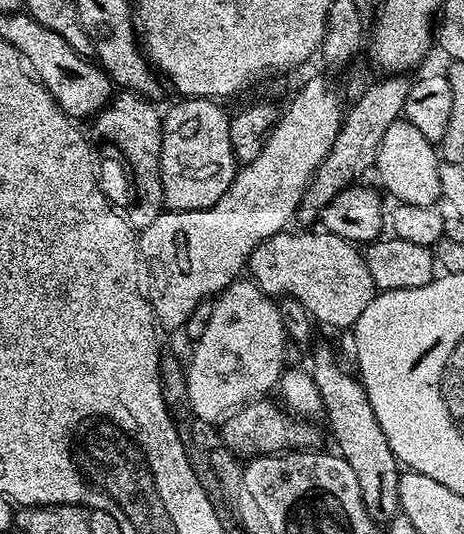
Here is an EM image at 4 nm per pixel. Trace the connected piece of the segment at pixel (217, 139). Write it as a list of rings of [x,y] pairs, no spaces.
[[[189,97],[166,110],[159,170],[168,210],[208,209],[225,195],[237,172],[237,158],[230,139],[231,117],[218,100]]]

